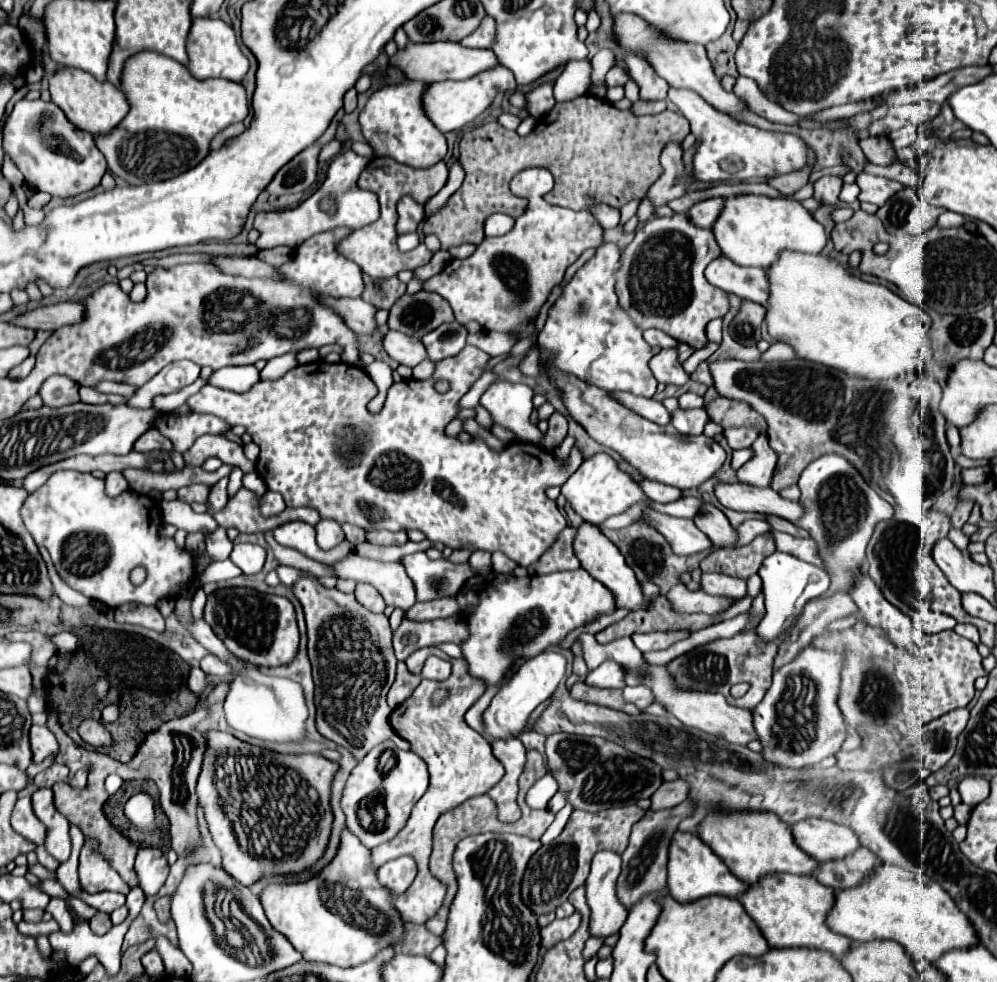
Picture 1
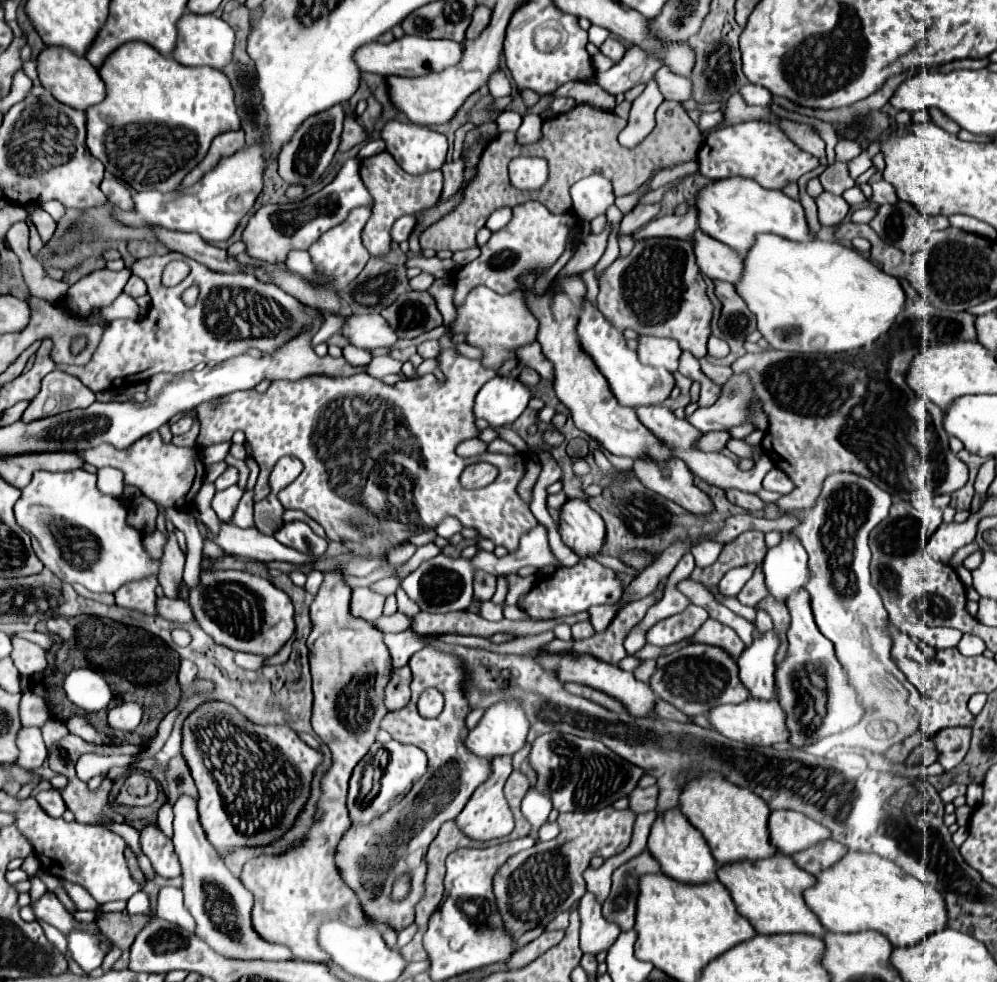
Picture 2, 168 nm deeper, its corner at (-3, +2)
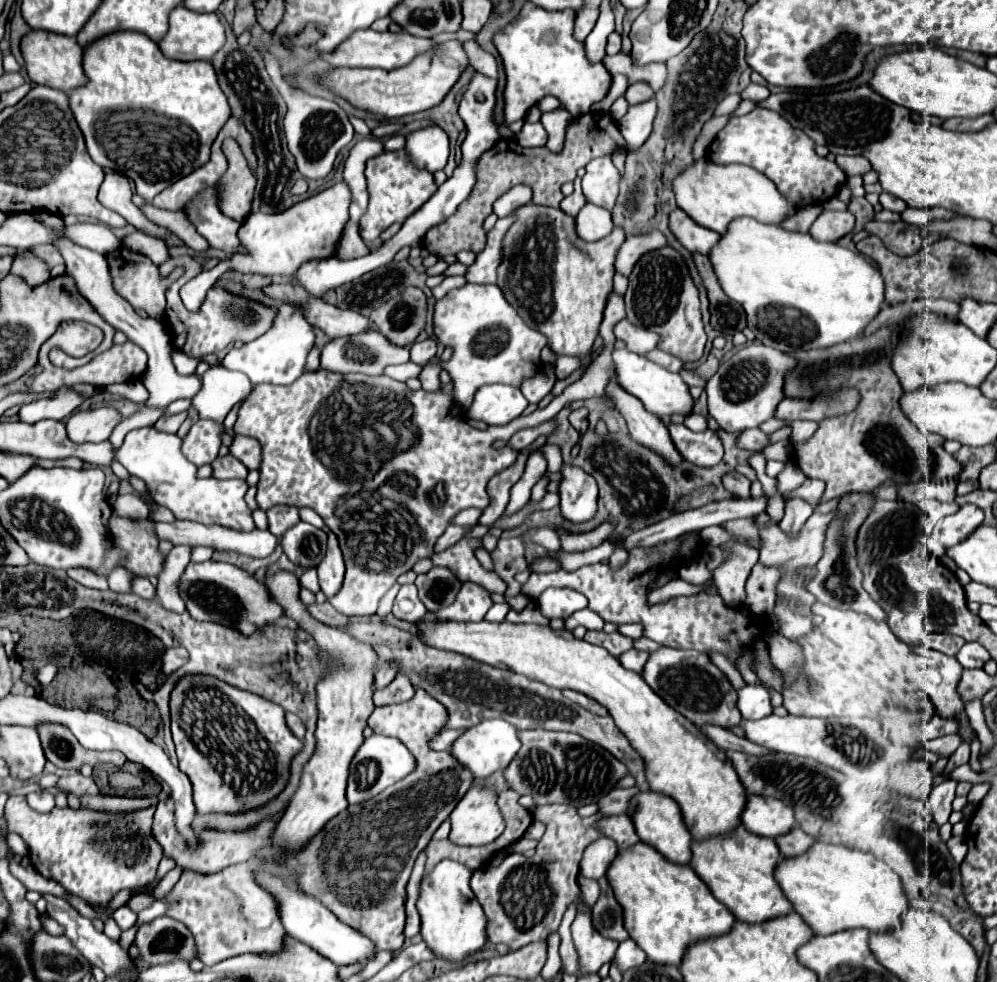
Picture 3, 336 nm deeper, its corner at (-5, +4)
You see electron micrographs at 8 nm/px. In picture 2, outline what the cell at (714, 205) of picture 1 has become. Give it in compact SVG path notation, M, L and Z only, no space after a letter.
M694 206L688 208L688 212L684 216L662 216L662 218L654 218L652 222L648 222L644 228L640 228L638 232L634 232L634 240L640 238L682 238L688 240L690 236L694 236L694 232L698 230L698 210Z

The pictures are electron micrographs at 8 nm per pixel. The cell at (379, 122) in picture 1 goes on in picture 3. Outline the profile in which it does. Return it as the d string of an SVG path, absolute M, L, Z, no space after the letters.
M428 126L428 128L416 130L408 134L406 150L416 166L426 168L430 172L442 170L450 154L448 134L440 126Z

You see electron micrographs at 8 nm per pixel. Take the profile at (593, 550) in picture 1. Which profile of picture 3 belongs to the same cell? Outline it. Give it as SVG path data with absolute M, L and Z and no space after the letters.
M562 464L560 468L560 508L562 516L572 522L590 520L596 514L598 484L590 474L584 474L574 464Z

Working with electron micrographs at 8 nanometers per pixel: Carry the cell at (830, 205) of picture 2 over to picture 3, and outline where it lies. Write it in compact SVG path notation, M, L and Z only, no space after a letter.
M824 210L812 224L810 234L818 242L838 242L852 230L854 230L854 216L848 210L844 212Z

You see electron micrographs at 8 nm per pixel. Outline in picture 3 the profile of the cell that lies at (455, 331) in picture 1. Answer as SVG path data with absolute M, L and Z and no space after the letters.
M428 338L424 342L416 342L416 344L410 346L410 360L414 364L424 366L434 356L436 356L436 340L432 340L432 338Z

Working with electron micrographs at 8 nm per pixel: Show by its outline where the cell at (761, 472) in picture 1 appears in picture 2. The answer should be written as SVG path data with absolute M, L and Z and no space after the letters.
M772 468L772 470L766 472L766 476L764 476L764 480L762 480L762 486L764 486L766 490L778 492L778 494L788 494L790 488L794 488L794 486L790 484L788 476L786 476L782 470L778 470L778 468Z

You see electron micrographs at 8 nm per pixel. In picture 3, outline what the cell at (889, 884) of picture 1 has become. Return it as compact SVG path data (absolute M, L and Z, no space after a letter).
M816 842L798 858L784 856L784 860L776 866L774 878L782 888L784 896L788 898L788 902L792 904L792 910L802 916L802 920L812 928L816 936L834 934L850 928L866 928L870 932L894 930L900 926L904 910L908 910L908 900L904 896L900 878L876 856L860 850L850 850L844 846Z

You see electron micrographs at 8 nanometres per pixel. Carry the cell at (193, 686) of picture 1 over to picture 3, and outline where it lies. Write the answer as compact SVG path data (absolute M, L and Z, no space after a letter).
M168 648L162 654L162 670L166 674L172 674L176 668L180 668L188 660L188 652L184 648Z

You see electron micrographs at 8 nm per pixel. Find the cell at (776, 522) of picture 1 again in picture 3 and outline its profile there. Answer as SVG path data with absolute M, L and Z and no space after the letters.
M730 470L722 476L722 484L728 492L738 494L740 498L748 498L750 496L750 480L742 474L738 474L736 470Z

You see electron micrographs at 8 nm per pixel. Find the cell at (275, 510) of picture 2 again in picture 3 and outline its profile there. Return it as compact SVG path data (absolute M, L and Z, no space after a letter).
M274 506L268 510L268 522L270 522L270 532L276 538L282 538L282 534L292 528L294 524L300 522L300 514L298 508L290 508L290 506Z

